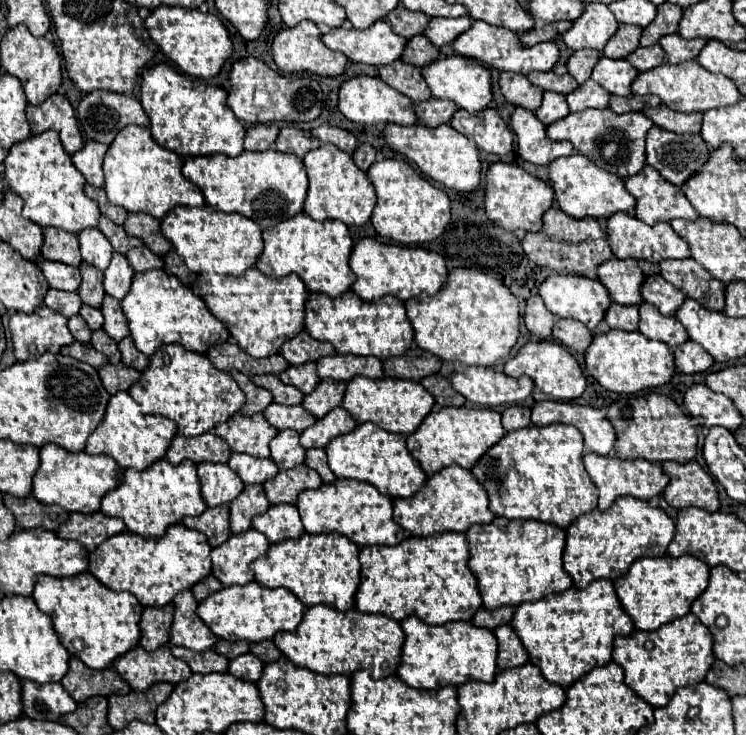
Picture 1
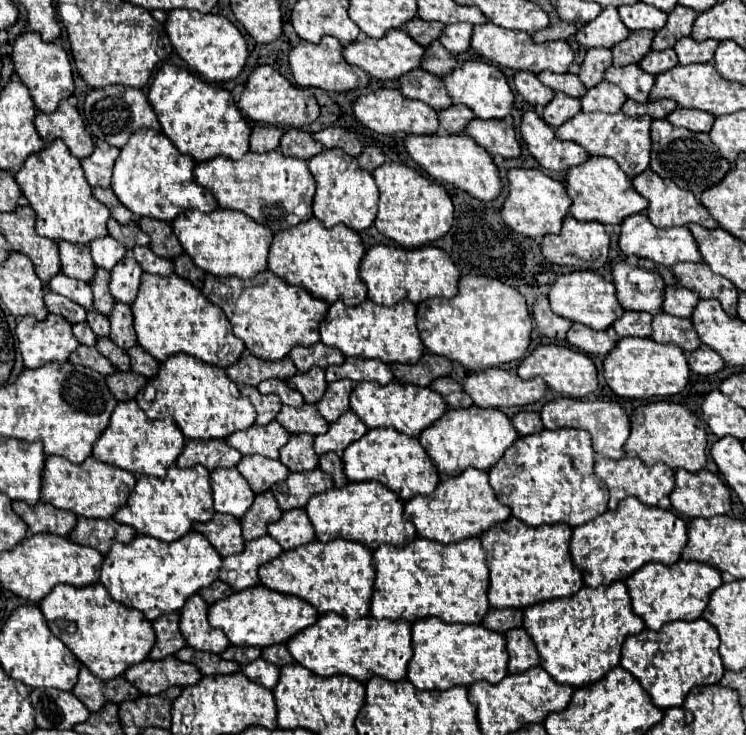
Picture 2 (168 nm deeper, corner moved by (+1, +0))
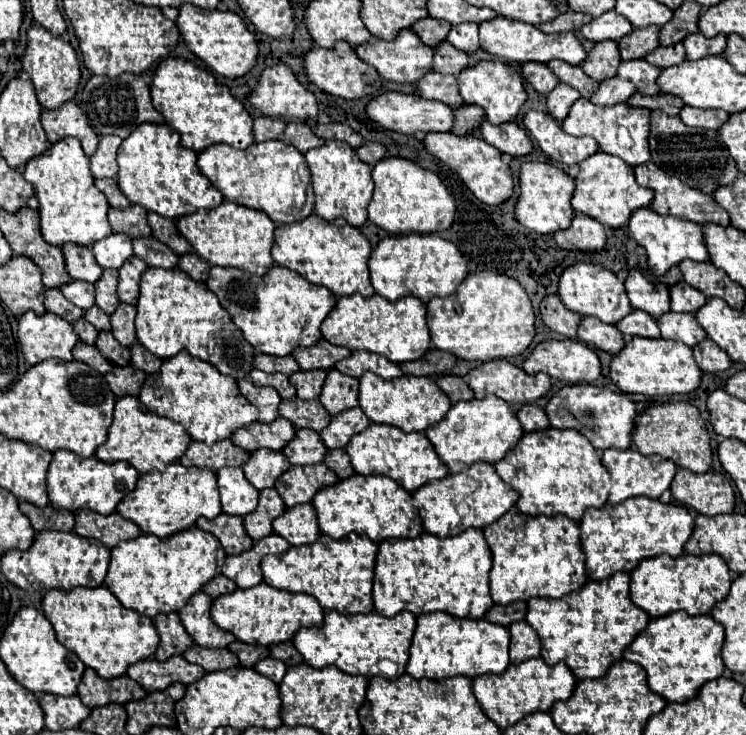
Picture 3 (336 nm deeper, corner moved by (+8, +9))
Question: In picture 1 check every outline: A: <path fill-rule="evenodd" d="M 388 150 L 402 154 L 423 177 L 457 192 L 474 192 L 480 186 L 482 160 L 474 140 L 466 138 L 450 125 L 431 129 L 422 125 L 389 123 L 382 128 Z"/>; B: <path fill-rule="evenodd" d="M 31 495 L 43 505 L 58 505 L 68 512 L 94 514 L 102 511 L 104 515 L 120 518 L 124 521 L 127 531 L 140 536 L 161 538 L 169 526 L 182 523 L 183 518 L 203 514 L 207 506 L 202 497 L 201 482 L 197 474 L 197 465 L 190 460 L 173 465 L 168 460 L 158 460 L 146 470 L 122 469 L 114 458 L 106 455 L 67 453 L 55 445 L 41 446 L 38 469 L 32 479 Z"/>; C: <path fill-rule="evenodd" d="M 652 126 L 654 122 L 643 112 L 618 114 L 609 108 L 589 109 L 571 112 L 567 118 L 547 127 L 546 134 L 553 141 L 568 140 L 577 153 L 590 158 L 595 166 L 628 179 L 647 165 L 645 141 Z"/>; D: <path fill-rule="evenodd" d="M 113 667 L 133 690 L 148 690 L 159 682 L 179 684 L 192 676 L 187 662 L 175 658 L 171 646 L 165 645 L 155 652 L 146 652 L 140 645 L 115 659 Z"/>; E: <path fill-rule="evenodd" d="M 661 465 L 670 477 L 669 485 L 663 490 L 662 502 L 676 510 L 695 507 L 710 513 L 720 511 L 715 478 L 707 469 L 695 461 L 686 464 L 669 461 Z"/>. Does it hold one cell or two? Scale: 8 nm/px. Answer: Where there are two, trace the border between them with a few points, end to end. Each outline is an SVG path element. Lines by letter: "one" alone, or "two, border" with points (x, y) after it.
A: one
B: two, border (125, 469), (120, 483), (101, 500), (101, 510)
C: one
D: one
E: one

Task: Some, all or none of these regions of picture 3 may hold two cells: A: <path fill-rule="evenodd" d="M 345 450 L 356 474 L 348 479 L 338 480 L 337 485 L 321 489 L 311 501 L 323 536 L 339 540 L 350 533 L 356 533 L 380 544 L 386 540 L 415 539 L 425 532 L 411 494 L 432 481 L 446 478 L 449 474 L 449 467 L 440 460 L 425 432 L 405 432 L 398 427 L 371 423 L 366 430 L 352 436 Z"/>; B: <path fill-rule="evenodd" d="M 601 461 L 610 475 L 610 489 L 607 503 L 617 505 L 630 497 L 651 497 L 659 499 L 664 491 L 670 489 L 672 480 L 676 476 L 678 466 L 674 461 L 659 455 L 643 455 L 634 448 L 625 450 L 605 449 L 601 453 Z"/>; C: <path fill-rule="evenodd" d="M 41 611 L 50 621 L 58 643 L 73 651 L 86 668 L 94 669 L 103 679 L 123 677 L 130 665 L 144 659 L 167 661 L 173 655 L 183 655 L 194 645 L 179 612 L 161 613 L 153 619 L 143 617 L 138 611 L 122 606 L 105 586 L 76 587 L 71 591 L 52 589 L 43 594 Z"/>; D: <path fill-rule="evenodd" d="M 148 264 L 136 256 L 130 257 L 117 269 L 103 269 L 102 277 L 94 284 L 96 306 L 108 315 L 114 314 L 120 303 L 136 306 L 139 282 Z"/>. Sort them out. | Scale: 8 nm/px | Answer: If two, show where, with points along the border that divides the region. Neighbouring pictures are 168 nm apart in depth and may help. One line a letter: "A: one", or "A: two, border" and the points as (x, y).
A: two, border (356, 474), (384, 474), (411, 493)
B: one
C: two, border (153, 619), (152, 623), (158, 635), (157, 648), (152, 655), (153, 657)
D: two, border (119, 270), (116, 291), (117, 297), (121, 302)

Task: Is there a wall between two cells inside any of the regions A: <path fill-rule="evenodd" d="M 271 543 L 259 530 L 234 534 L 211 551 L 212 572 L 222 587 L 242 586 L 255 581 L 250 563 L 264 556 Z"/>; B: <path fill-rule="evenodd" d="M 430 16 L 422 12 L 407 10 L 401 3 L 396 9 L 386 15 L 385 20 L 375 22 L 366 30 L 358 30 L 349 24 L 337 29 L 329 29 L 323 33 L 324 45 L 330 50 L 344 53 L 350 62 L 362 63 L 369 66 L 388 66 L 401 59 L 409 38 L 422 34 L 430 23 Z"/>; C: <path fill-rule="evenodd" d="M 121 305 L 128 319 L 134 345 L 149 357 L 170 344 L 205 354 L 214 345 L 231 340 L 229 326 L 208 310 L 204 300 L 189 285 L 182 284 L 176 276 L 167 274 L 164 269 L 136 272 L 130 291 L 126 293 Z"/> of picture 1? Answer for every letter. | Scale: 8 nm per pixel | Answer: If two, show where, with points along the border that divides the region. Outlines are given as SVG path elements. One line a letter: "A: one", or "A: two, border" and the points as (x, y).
A: one
B: two, border (384, 21), (387, 21), (397, 33), (407, 39)
C: one

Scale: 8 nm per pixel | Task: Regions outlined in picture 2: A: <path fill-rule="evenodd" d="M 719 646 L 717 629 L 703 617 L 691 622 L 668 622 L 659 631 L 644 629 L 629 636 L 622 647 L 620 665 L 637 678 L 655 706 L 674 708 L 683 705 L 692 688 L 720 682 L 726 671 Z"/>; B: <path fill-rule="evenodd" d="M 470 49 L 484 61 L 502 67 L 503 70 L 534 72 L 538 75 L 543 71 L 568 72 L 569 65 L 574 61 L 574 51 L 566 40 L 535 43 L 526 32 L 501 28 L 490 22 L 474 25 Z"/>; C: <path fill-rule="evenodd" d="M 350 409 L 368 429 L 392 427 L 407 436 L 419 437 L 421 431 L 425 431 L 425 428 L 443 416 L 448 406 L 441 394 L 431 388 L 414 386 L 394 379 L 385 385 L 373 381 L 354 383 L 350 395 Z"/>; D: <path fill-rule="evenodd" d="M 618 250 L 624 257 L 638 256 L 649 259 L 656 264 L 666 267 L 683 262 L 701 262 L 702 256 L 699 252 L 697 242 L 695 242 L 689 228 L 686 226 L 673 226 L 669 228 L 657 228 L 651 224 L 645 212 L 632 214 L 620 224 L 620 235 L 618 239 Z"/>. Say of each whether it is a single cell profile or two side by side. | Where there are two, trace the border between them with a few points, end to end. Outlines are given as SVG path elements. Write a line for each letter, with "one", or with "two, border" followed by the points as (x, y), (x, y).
A: one
B: one
C: one
D: one

